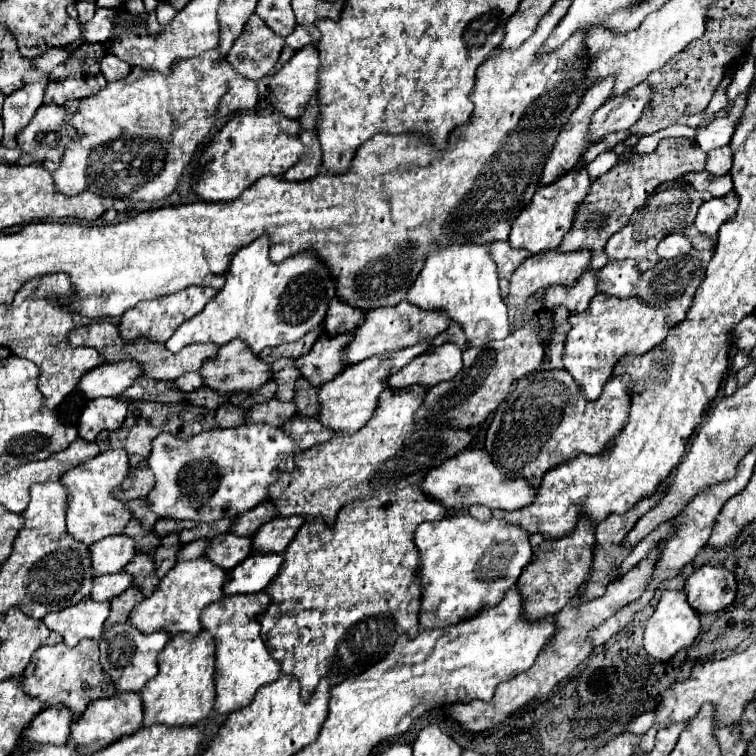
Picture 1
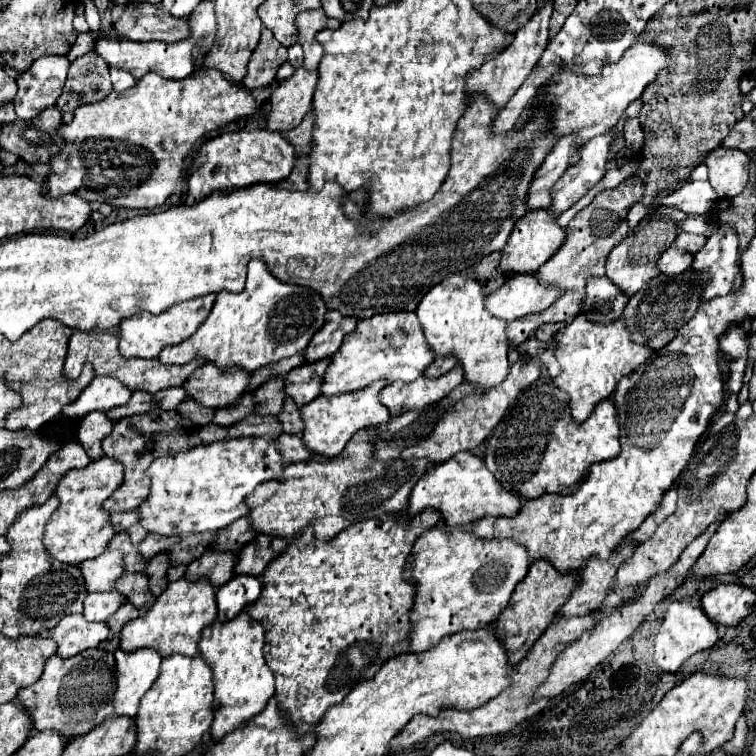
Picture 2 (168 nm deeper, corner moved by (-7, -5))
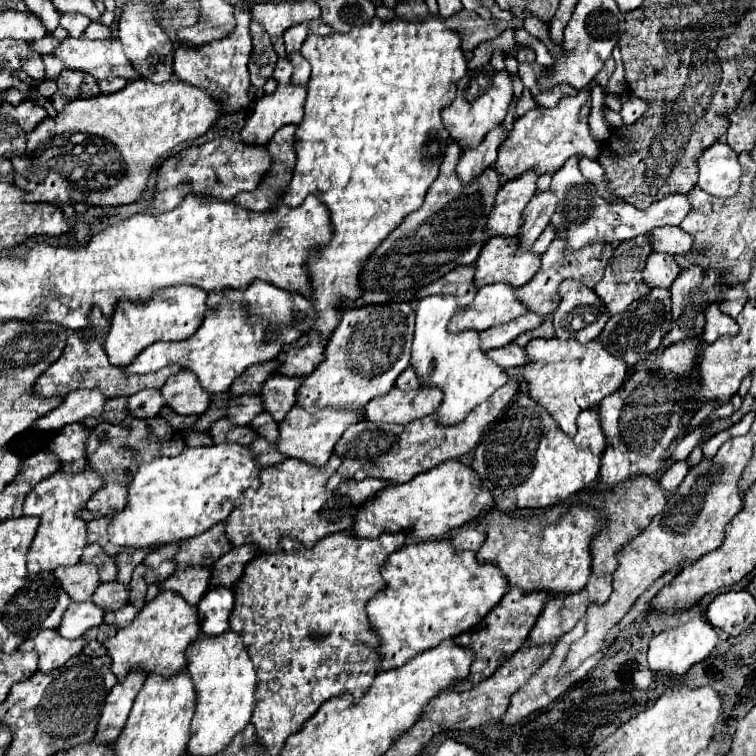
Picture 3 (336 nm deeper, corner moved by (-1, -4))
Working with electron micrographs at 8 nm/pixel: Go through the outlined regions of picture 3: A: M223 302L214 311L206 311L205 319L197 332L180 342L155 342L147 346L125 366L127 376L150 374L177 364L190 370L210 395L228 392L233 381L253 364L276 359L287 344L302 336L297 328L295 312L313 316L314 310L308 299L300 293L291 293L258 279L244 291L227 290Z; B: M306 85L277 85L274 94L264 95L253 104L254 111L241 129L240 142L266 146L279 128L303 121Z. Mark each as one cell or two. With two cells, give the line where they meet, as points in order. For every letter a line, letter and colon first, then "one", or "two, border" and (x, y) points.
A: one
B: one

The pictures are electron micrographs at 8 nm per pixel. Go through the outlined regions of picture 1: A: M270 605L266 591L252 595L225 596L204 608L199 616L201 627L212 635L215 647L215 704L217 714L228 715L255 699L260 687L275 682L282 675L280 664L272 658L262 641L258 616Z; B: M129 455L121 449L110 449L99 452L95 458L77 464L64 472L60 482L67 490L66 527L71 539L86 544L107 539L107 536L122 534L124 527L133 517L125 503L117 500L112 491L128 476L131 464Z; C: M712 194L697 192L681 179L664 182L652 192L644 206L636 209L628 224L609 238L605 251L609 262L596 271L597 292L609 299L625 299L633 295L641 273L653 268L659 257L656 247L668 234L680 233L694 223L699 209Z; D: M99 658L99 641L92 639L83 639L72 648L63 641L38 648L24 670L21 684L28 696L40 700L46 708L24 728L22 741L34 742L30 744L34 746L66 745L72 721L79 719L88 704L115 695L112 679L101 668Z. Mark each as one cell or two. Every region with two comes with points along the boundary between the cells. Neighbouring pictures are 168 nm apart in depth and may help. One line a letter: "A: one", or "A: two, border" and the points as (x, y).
A: one
B: one
C: two, border (609, 261), (630, 258), (635, 267), (641, 272)
D: two, border (46, 707), (62, 704), (75, 718)

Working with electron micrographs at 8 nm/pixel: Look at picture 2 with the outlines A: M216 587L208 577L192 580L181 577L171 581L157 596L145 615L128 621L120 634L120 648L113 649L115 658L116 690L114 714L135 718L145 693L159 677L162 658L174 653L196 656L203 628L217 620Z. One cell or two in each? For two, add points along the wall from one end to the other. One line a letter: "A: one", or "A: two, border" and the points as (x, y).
A: two, border (119, 648), (128, 651), (148, 646), (153, 648), (162, 657)

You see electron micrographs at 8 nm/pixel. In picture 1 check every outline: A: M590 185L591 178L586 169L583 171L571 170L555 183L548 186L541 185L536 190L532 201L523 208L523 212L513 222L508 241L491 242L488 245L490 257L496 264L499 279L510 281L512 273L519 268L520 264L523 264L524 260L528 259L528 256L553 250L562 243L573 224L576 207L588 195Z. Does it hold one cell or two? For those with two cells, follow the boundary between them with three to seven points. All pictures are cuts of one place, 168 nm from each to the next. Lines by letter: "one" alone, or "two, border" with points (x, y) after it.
A: two, border (507, 242), (514, 248), (522, 249), (530, 255)

